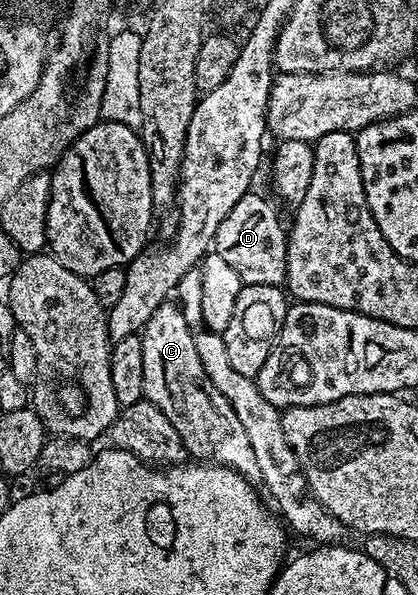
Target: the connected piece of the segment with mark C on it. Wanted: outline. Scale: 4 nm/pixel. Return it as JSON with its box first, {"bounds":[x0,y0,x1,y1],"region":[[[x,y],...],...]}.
{"bounds":[141,301,260,481],"region":[[[167,301],[159,305],[159,309],[151,313],[151,321],[147,321],[141,340],[145,398],[163,409],[167,421],[171,421],[179,437],[183,437],[186,452],[194,460],[229,467],[250,481],[260,480],[251,441],[239,417],[235,417],[231,401],[211,385],[207,369],[203,369],[203,361],[199,361],[199,349],[195,349],[194,328],[189,326],[180,302]]]}

